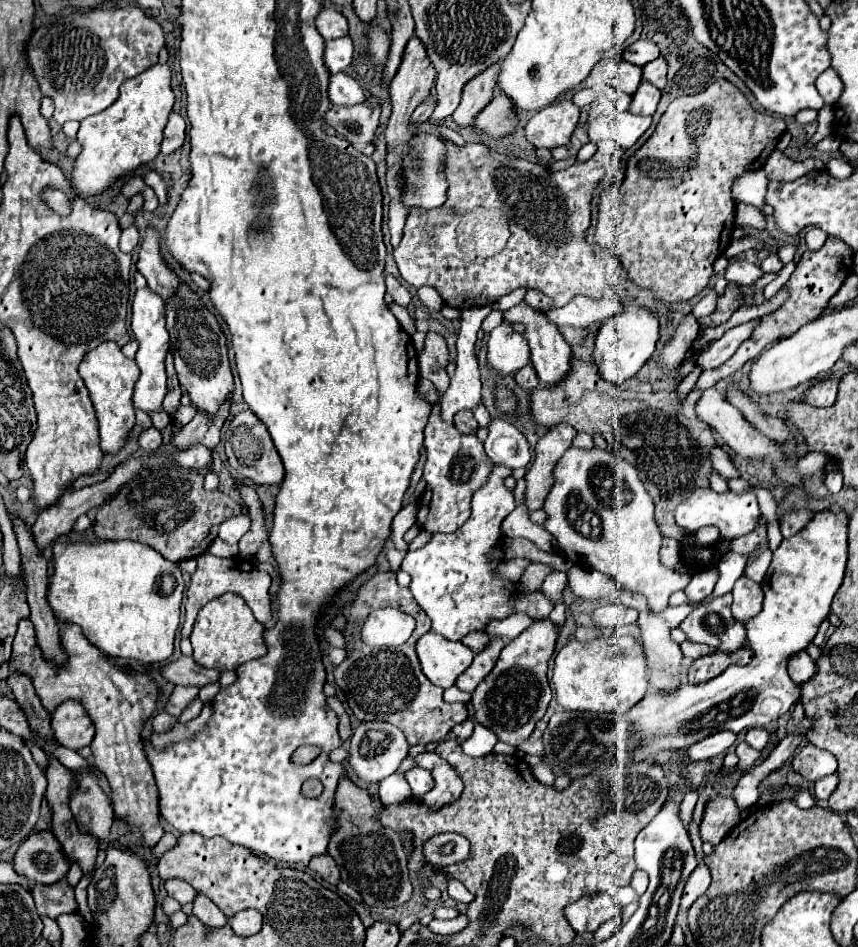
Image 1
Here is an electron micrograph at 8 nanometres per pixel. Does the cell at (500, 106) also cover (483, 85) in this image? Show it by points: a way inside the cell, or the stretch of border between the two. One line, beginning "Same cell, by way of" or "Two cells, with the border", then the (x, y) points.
Two cells, with the border (475, 131), (475, 121), (477, 120), (479, 113), (493, 100), (494, 92), (496, 92), (497, 89)

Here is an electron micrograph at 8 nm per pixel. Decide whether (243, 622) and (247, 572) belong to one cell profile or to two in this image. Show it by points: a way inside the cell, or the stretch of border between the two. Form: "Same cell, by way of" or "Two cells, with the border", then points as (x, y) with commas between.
Two cells, with the border (190, 638), (199, 611), (209, 601), (225, 593), (234, 593), (243, 597), (249, 609), (253, 612), (253, 617), (259, 623), (266, 626)

